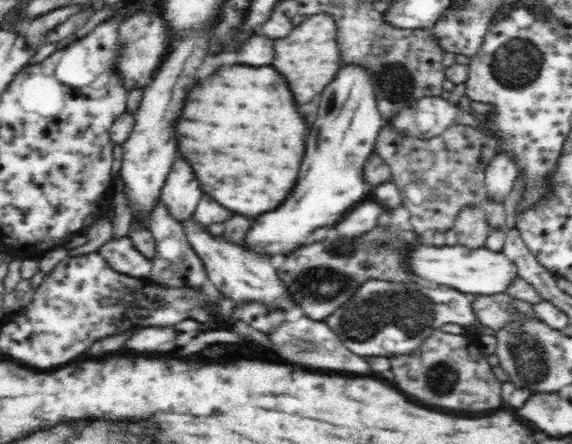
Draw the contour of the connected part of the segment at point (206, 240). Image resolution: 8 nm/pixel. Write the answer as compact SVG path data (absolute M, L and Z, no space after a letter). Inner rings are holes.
M193 217L182 221L182 224L190 246L204 263L209 286L221 292L223 298L232 300L234 304L259 302L272 310L283 310L284 302L292 300L288 287L278 277L277 270L270 265L270 257L250 252L244 244L224 241L222 234L212 236L207 227L196 224Z

